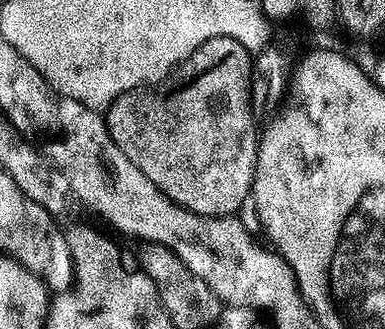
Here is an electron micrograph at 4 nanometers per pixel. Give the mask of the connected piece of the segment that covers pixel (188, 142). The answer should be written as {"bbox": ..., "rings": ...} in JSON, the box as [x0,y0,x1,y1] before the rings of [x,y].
{"bbox":[104,37,259,217],"rings":[[[230,37],[209,39],[207,43],[200,45],[188,60],[178,65],[165,80],[140,91],[125,93],[104,110],[105,126],[111,139],[115,139],[115,147],[119,147],[119,151],[123,151],[123,155],[127,155],[127,159],[131,159],[131,163],[135,163],[135,167],[139,167],[139,171],[143,171],[143,175],[147,175],[147,179],[151,179],[151,183],[155,183],[155,187],[159,187],[159,191],[163,191],[163,195],[167,195],[167,199],[179,203],[179,207],[183,207],[187,211],[195,211],[195,215],[231,217],[240,214],[242,212],[240,209],[244,207],[245,201],[247,205],[250,200],[253,192],[253,180],[257,174],[257,142],[259,140],[259,125],[257,129],[257,121],[253,118],[253,104],[255,104],[253,61],[255,61],[254,54],[250,53],[247,47],[243,47],[243,43],[235,43],[235,39]]]}

